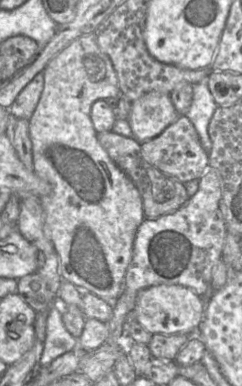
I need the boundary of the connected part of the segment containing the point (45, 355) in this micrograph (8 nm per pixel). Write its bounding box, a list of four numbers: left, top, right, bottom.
[40,298,78,365]

